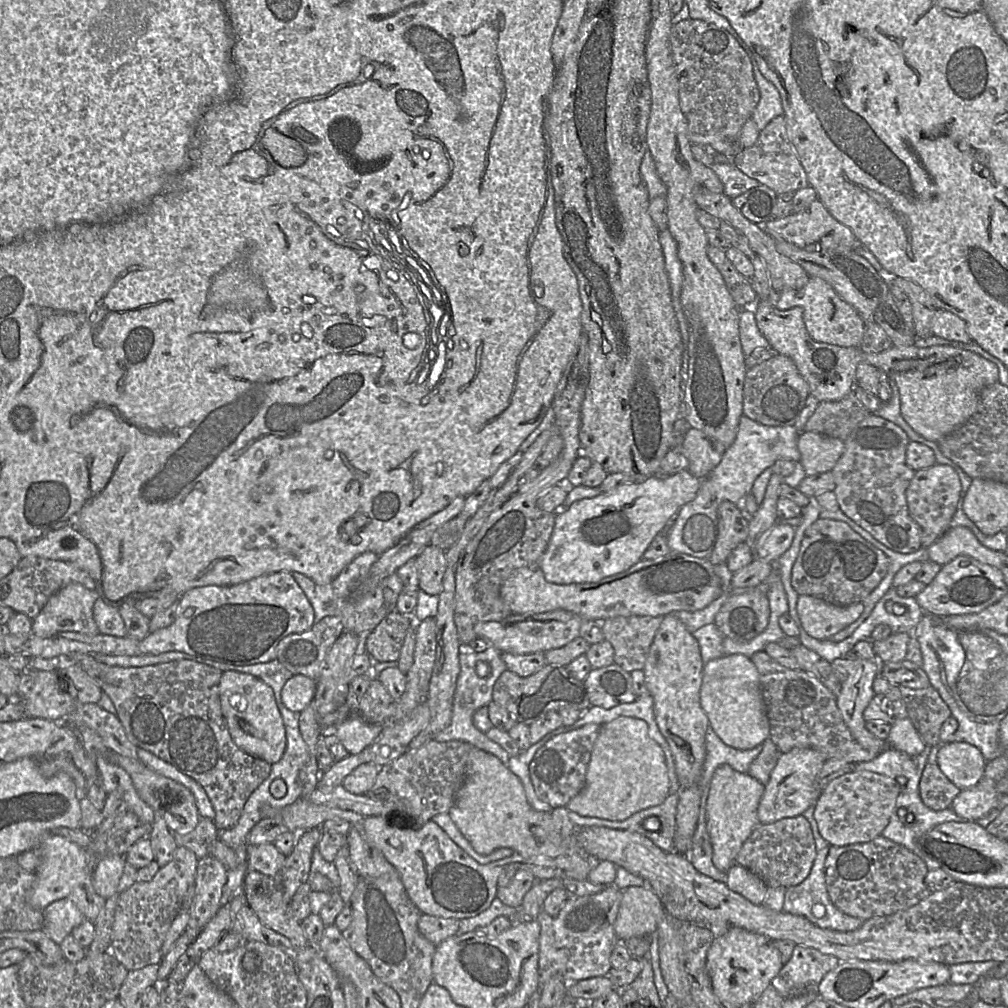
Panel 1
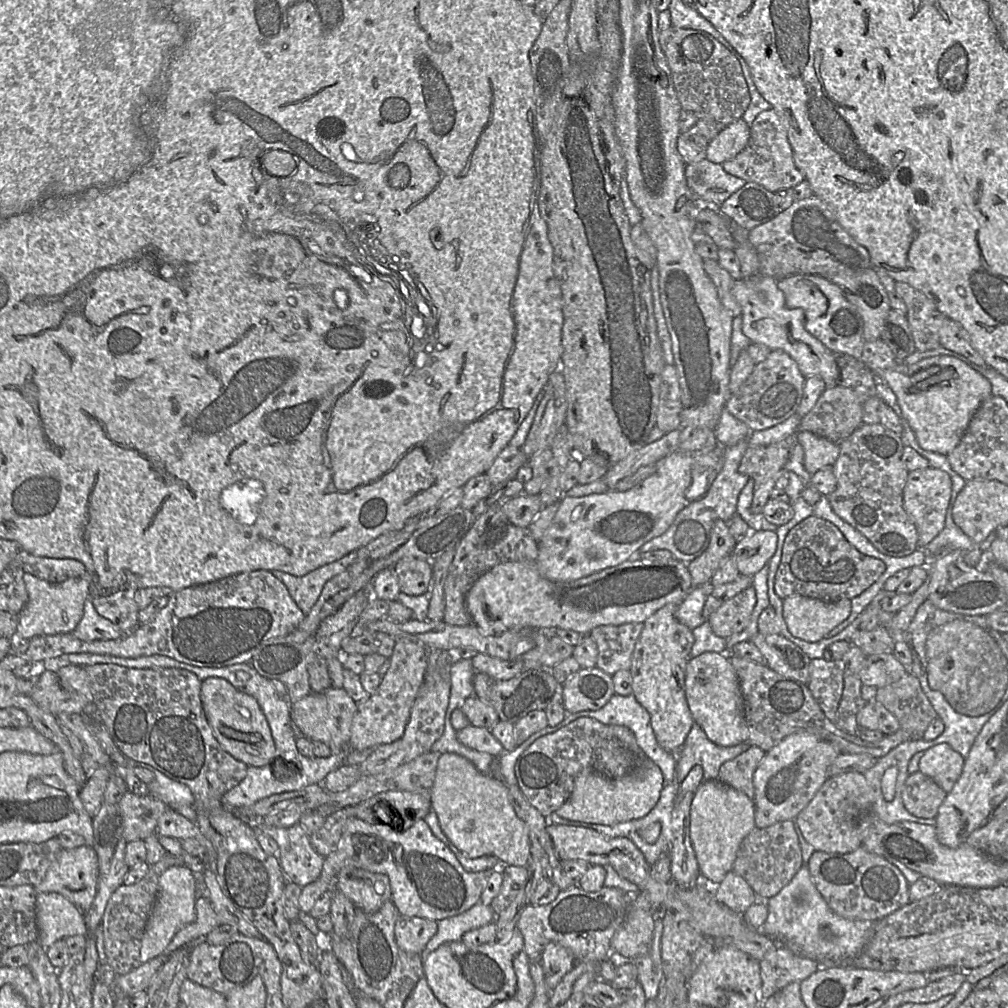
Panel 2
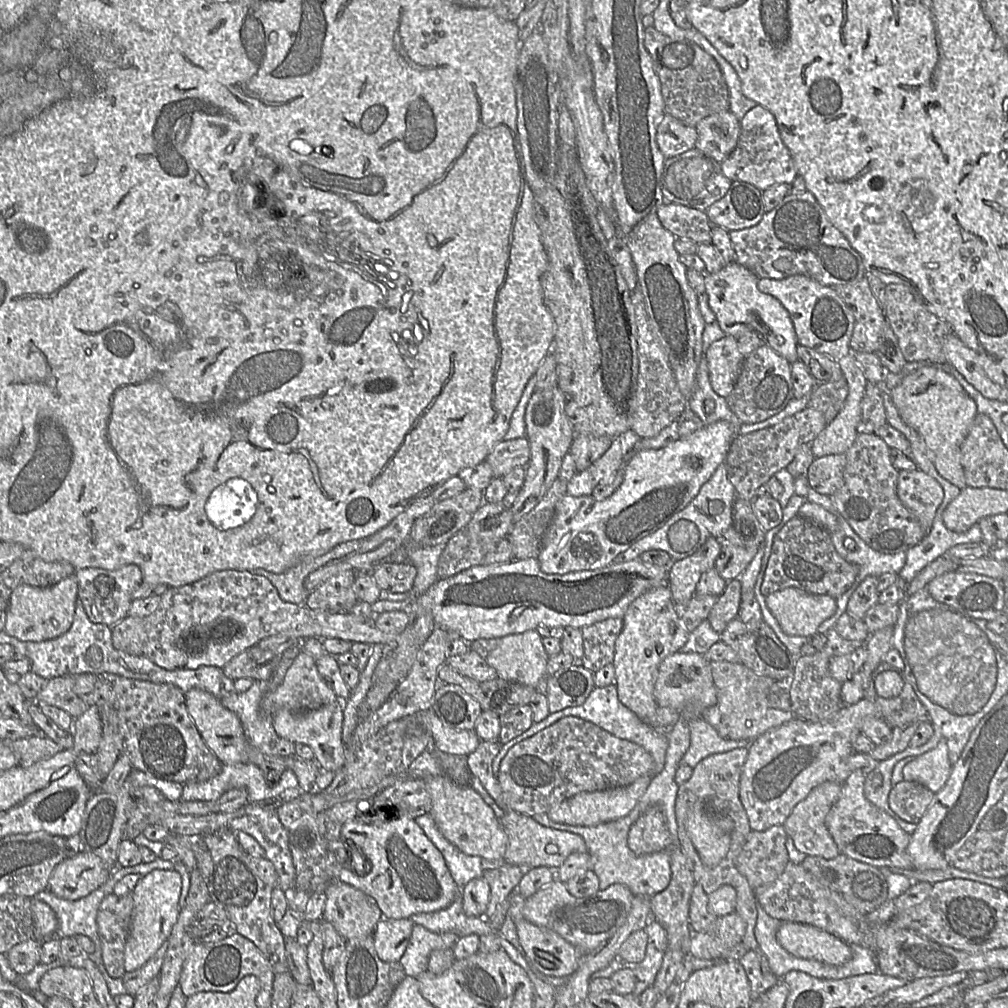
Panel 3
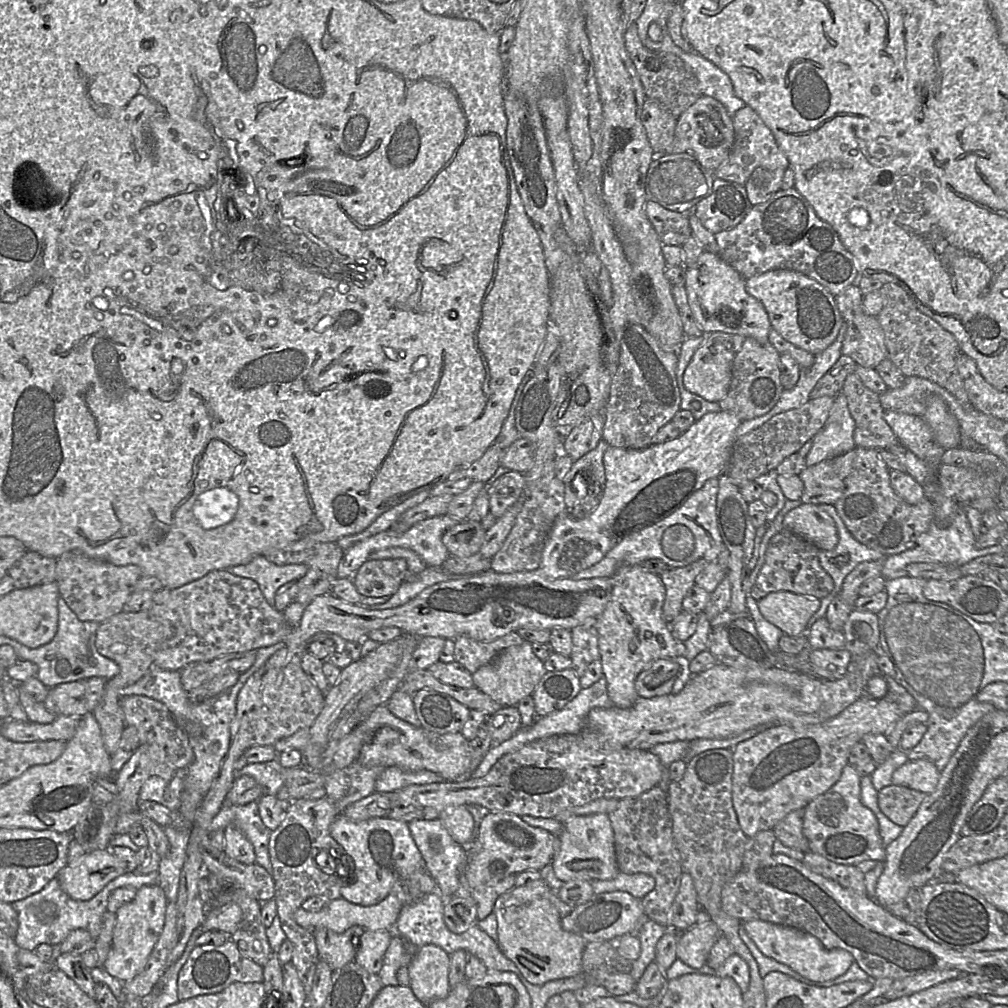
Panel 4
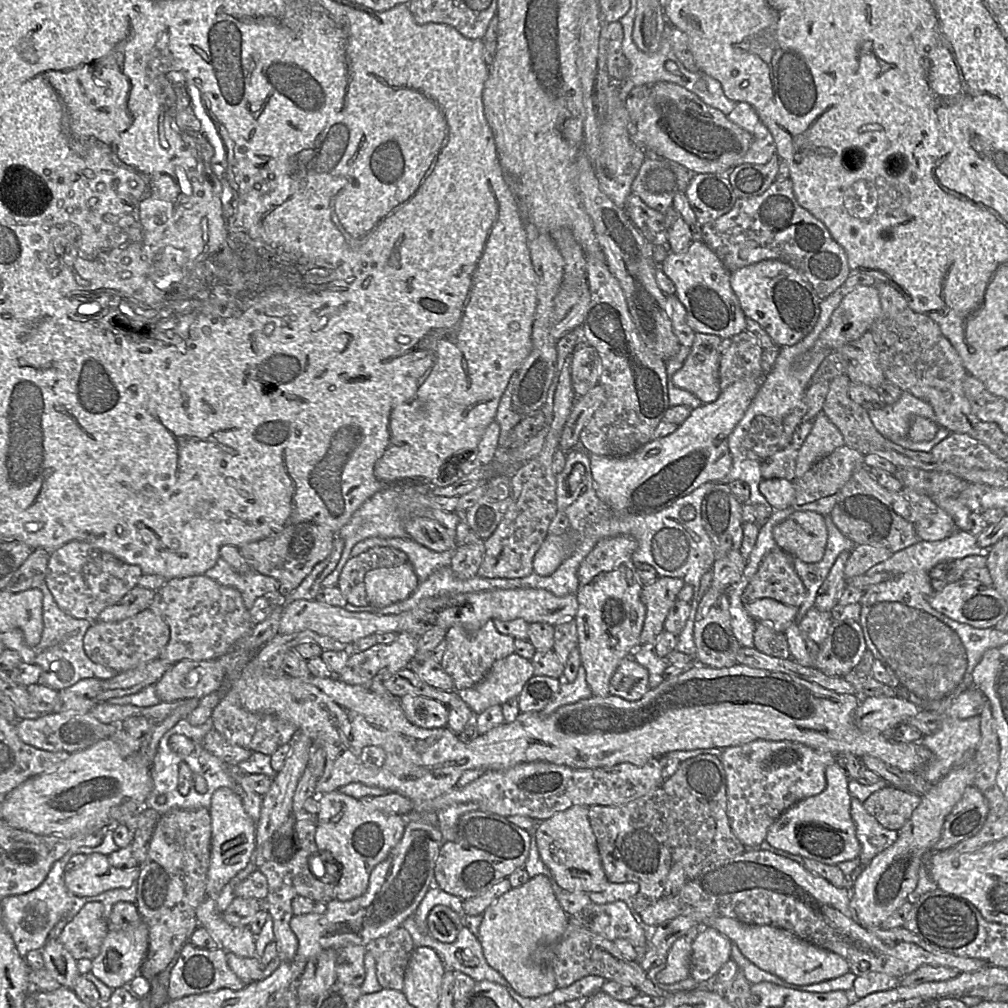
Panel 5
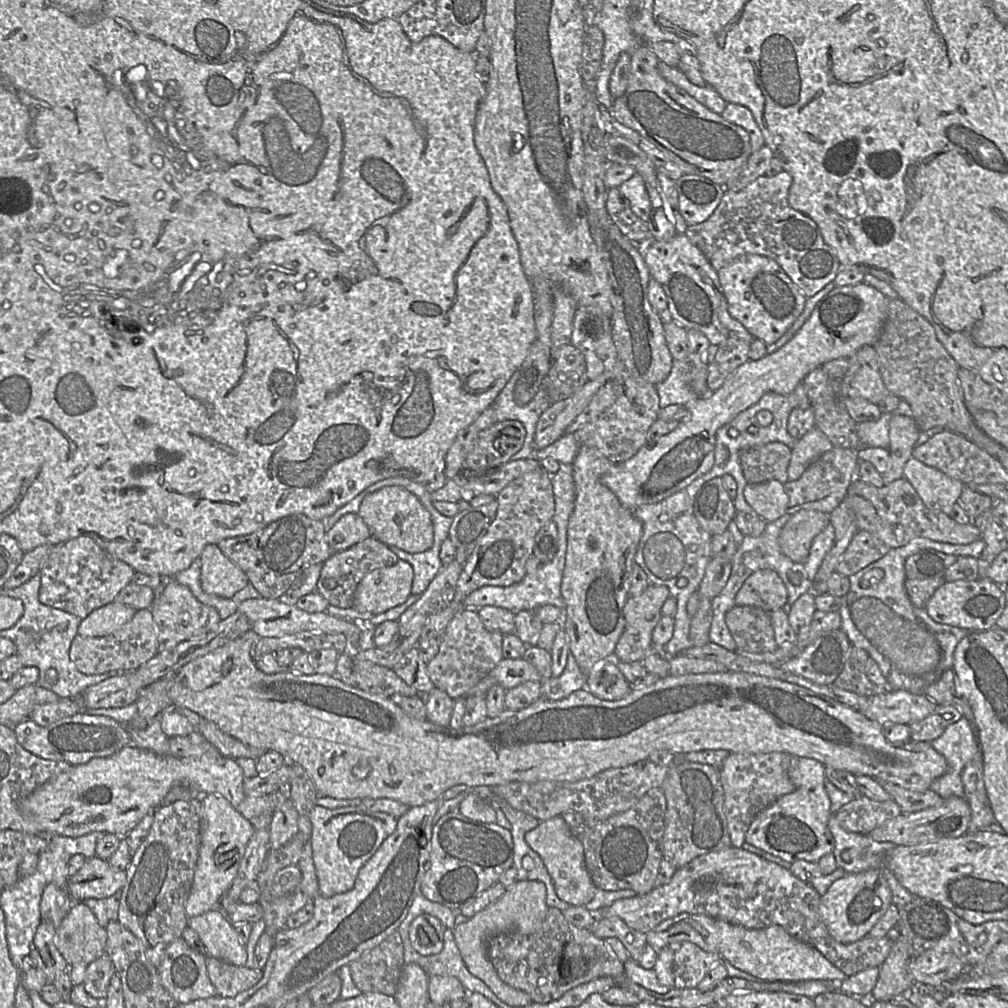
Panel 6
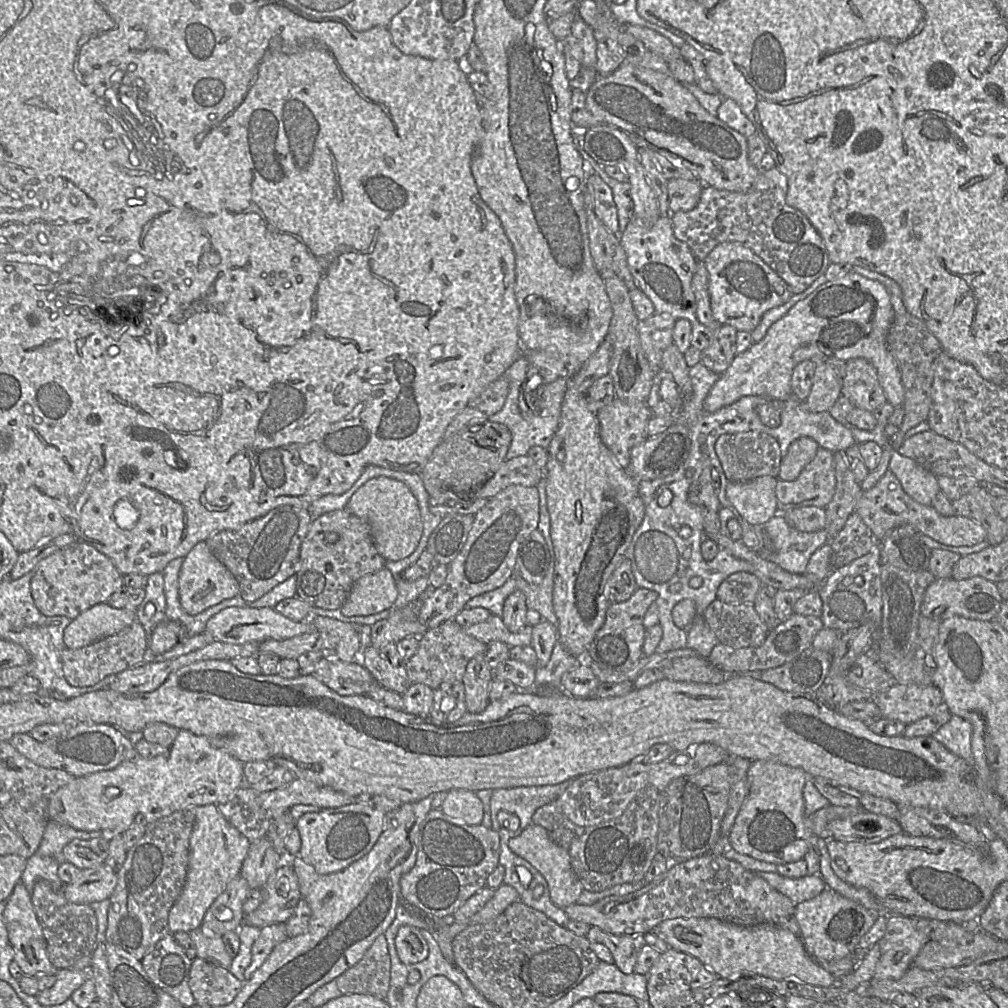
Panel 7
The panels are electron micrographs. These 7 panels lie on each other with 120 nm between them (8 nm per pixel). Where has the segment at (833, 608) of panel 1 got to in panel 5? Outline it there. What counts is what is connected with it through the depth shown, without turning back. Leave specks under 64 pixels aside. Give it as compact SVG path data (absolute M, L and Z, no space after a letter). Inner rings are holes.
M761 598L744 607L756 622L762 622L781 633L795 621L799 610L796 606L785 605L771 598Z

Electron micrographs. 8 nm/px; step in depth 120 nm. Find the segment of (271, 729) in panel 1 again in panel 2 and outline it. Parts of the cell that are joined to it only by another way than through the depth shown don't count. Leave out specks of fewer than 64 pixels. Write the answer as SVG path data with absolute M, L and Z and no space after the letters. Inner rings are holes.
M210 677L202 681L200 695L204 713L216 740L236 760L243 762L248 767L257 767L270 765L275 759L280 758L276 755L276 748L267 719L254 697L240 692L227 680L217 677Z

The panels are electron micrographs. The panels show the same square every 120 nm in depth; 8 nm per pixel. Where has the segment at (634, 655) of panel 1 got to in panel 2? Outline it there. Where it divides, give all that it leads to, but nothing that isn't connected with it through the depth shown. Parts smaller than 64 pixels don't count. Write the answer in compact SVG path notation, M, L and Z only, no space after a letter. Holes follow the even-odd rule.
M642 622L594 628L590 636L598 647L596 668L610 675L620 670L629 670L633 651L643 628Z

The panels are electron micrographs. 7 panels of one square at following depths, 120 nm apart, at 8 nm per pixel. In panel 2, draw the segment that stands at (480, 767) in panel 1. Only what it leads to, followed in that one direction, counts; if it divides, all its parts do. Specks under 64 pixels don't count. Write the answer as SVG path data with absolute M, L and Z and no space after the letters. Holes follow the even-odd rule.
M455 753L441 755L430 805L443 833L468 858L495 856L504 865L528 866L531 859L529 829L516 815L507 786L491 774L480 772L465 757Z

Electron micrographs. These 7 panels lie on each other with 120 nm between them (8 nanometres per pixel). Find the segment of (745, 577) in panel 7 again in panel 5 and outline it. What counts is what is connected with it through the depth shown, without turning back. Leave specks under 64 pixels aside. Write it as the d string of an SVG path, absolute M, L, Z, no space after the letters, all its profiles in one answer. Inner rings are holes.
M776 546L765 556L745 588L742 602L771 598L785 605L800 606L807 590L796 570L796 561L802 562Z

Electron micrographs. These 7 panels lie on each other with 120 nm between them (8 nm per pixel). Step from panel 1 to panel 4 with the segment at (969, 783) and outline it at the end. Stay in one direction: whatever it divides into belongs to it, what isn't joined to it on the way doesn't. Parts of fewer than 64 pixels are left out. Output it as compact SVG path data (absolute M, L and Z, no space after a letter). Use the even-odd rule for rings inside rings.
M927 759L908 760L892 775L893 785L902 785L929 795L938 784L941 772Z

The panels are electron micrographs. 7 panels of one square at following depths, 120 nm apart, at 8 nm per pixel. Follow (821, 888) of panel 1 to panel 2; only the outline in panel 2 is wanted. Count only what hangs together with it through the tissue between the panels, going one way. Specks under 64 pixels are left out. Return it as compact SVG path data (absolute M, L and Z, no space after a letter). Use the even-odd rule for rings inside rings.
M803 865L791 882L782 888L778 894L767 900L759 901L765 901L768 907L768 916L760 931L766 936L778 941L780 945L789 948L795 954L817 961L821 967L852 964L852 960L862 952L865 945L874 935L875 921L844 918L830 908L815 886L807 865ZM822 927L828 927L833 936L829 939L822 938L820 936Z

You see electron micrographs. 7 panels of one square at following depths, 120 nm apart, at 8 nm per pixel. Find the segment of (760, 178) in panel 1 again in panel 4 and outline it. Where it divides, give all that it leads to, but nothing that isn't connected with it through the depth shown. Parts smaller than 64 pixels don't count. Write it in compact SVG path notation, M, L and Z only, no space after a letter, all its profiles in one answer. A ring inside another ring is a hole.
M745 105L739 109L732 121L735 131L734 145L727 159L714 171L716 178L744 185L756 168L786 170L789 167L789 161L779 149L772 131L750 106Z

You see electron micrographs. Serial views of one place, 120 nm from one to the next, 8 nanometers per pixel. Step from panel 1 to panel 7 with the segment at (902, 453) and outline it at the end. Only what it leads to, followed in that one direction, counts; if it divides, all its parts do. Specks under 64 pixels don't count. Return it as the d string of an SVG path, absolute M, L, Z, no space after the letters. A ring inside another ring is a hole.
M890 470L873 487L862 490L855 511L879 540L901 525L910 525L923 535L948 546L973 546L986 540L986 532L980 523L962 516L944 516L932 506L913 500Z

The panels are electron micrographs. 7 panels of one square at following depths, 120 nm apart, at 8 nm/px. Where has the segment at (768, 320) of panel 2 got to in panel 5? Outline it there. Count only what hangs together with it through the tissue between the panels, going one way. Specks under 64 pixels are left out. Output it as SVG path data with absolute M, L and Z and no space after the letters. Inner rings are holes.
M695 239L684 253L670 252L664 261L658 264L658 267L674 283L675 294L686 310L686 321L695 333L713 334L724 340L745 332L747 317L731 288L731 272L726 269L718 256L700 239Z

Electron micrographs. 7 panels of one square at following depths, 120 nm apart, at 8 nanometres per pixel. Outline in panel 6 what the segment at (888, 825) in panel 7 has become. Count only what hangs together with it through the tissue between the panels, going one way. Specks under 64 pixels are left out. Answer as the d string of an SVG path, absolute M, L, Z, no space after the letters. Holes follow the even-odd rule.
M951 796L940 805L913 813L901 814L874 828L868 835L876 842L890 842L895 845L916 845L942 839L960 837L968 832L971 808L964 797Z

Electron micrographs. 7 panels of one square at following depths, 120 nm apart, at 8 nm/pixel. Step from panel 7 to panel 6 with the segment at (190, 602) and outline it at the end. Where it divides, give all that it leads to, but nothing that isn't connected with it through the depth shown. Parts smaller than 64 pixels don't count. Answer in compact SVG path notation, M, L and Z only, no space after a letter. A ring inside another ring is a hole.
M216 544L205 546L199 560L201 562L201 587L206 594L231 598L249 583L245 572Z

